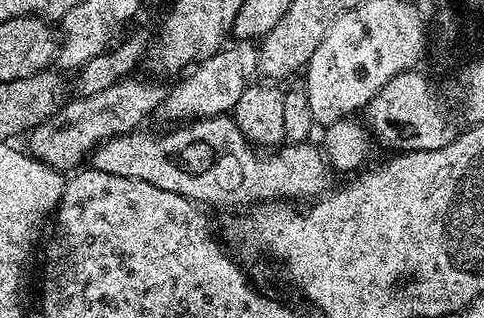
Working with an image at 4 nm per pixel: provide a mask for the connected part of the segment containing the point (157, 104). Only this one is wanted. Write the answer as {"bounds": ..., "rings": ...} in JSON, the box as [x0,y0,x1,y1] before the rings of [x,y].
{"bounds":[29,78,164,173],"rings":[[[134,78],[122,79],[92,97],[71,98],[59,111],[52,113],[52,117],[48,117],[29,132],[29,154],[56,171],[70,173],[81,168],[88,156],[107,139],[139,130],[143,126],[142,121],[162,106],[164,88],[150,79]]]}

